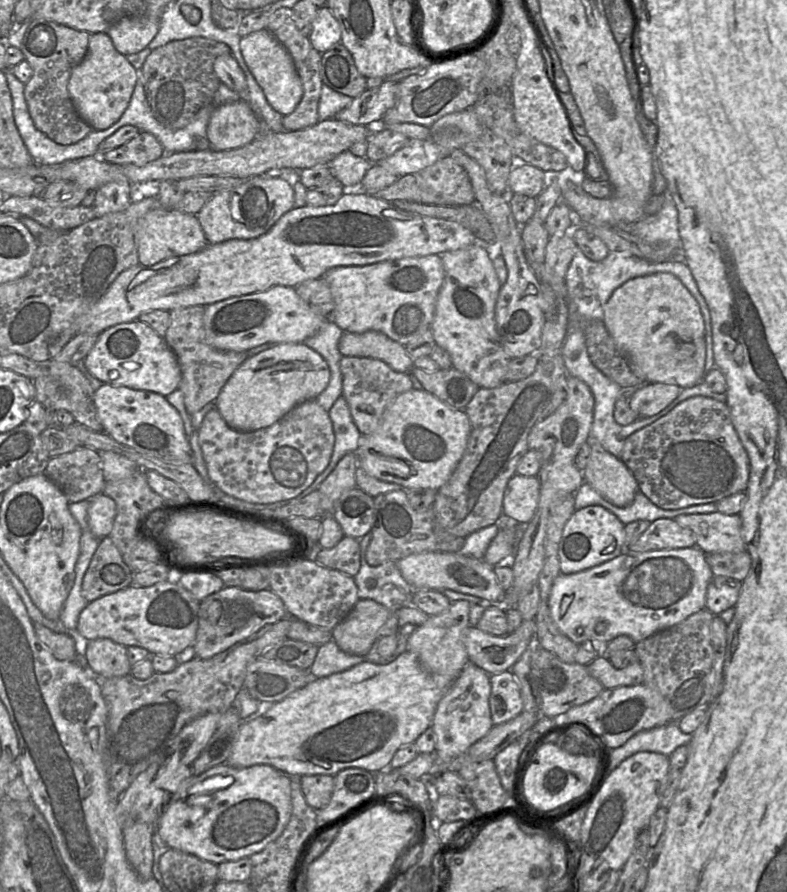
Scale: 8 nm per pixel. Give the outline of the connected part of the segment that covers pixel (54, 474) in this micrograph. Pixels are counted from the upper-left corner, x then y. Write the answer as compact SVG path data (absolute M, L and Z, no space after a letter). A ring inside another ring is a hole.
M87 447L51 457L45 475L59 487L69 503L102 493L106 483L99 452Z

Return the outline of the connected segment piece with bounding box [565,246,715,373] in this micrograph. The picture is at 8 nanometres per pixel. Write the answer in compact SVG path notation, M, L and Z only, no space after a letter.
M577 246L575 249L574 257L565 276L568 297L573 302L581 315L586 318L603 321L604 306L611 297L612 293L618 287L633 278L647 276L657 272L671 273L676 276L697 301L704 320L704 336L706 344L705 373L711 371L715 367L715 362L713 358L710 311L705 299L697 287L689 267L683 260L669 262L650 262L633 256L628 252L610 252L604 260L600 262L594 262L588 259Z

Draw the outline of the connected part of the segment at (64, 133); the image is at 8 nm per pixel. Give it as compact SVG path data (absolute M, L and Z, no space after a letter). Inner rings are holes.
M38 18L31 21L22 39L20 49L32 68L32 76L24 86L29 114L39 131L61 145L75 144L92 130L76 111L68 92L71 71L85 57L90 35L86 31Z

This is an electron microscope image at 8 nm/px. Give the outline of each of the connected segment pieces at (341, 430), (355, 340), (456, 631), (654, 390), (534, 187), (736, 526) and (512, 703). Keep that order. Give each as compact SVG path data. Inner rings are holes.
M340 396L331 409L328 411L332 422L334 432L334 447L325 470L317 476L314 482L295 498L282 500L277 503L287 504L300 500L306 495L318 489L319 485L327 478L327 476L336 467L339 460L347 453L357 453L360 445L360 435L358 428L353 422L349 406L343 396Z
M374 330L359 334L344 332L339 340L338 349L345 357L381 360L400 373L409 374L414 367L414 360L406 352L405 346Z
M458 600L451 602L450 607L428 619L410 633L406 648L414 653L423 666L431 673L456 679L468 661L463 643L463 632L470 625L469 612L471 603Z
M644 383L630 391L629 404L638 418L651 417L671 404L682 389L673 384Z
M529 164L515 165L508 177L508 188L513 194L537 198L545 188L544 171Z
M718 511L705 514L683 514L674 520L680 526L692 531L695 546L705 554L738 553L746 550L739 514L727 515Z
M511 670L490 675L489 706L494 725L507 722L523 710L520 686Z

